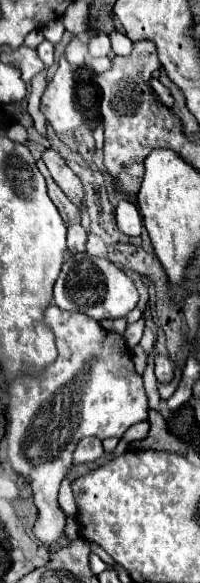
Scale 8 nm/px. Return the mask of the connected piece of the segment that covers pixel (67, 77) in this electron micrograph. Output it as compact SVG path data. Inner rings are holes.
M62 55L59 69L41 97L41 111L57 135L71 135L85 123L85 117L76 107L74 86L73 69Z

